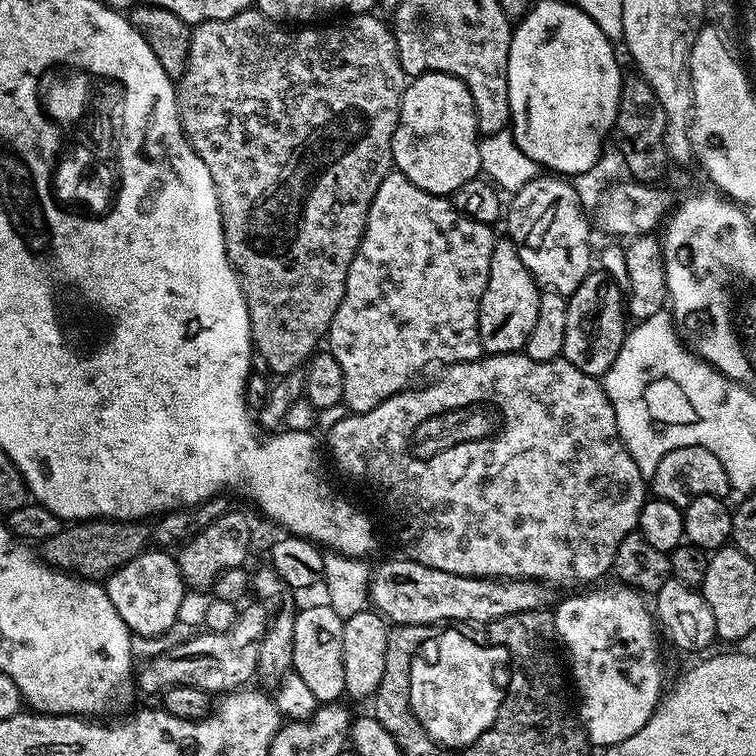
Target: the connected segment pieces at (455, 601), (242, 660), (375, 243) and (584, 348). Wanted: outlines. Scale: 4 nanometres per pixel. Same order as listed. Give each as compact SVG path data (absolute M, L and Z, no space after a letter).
M399 559L388 560L373 571L370 593L371 607L396 626L441 622L467 622L479 626L519 612L539 612L553 603L553 589L534 580L446 574L446 570L434 570L416 560Z
M245 603L245 608L239 609L238 618L234 626L230 626L230 630L201 631L201 636L193 634L173 643L170 650L160 650L152 659L145 659L135 673L135 687L140 687L148 696L154 695L156 691L157 695L161 690L171 688L173 684L194 686L209 694L227 694L243 689L247 685L244 683L255 677L260 640L268 629L270 619L269 613L264 613L265 605L255 603Z
M395 170L382 178L382 186L378 186L378 194L374 194L374 202L368 211L368 221L364 227L364 237L360 239L360 250L357 252L354 262L350 262L350 270L346 278L346 290L338 310L328 327L326 337L327 351L342 366L342 386L344 387L343 403L348 404L347 411L355 414L374 410L386 398L396 395L397 392L405 391L409 387L408 379L415 372L423 370L427 364L440 364L439 366L451 366L464 364L468 360L478 360L482 355L480 335L478 334L478 314L482 294L486 290L486 282L490 278L490 254L494 254L494 246L497 237L492 236L493 229L482 222L474 222L466 218L452 205L451 199L443 196L435 196L410 182L401 172Z
M593 270L588 277L567 297L566 342L563 359L569 360L582 374L600 378L610 370L626 335L626 300L622 288L603 270Z

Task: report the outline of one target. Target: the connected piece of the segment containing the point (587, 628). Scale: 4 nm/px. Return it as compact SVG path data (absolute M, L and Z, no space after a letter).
M615 586L615 587L616 588L600 588L597 590L597 592L586 593L585 596L568 596L565 598L564 601L561 602L560 605L558 605L559 603L557 603L554 608L554 615L556 618L556 634L559 643L563 645L563 647L564 644L566 647L568 647L569 652L568 660L570 663L572 663L572 676L574 679L576 679L577 690L580 691L580 710L578 706L578 719L580 723L583 725L584 733L587 735L589 741L591 741L593 745L600 744L599 746L615 746L615 744L617 744L618 742L622 742L623 740L631 740L634 734L638 734L642 730L642 726L646 726L648 724L649 718L656 714L657 707L662 700L662 687L660 688L660 648L658 645L656 645L656 632L658 636L658 628L657 625L654 623L653 613L650 611L649 605L648 608L646 605L644 605L645 597L641 595L641 593L636 592L632 588L626 588L623 586Z

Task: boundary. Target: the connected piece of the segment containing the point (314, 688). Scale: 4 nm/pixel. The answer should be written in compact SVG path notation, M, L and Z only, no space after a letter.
M327 602L299 609L294 622L294 658L292 671L306 682L314 698L321 705L339 701L345 695L346 669L342 667L342 630L344 620Z

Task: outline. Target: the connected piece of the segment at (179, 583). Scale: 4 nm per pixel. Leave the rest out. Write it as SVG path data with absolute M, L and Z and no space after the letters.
M145 550L130 562L122 565L117 572L107 577L106 587L110 602L114 602L114 610L122 614L122 622L126 622L133 636L167 637L168 631L177 620L181 619L180 607L184 604L186 585L180 567L176 564L176 556L164 550Z

